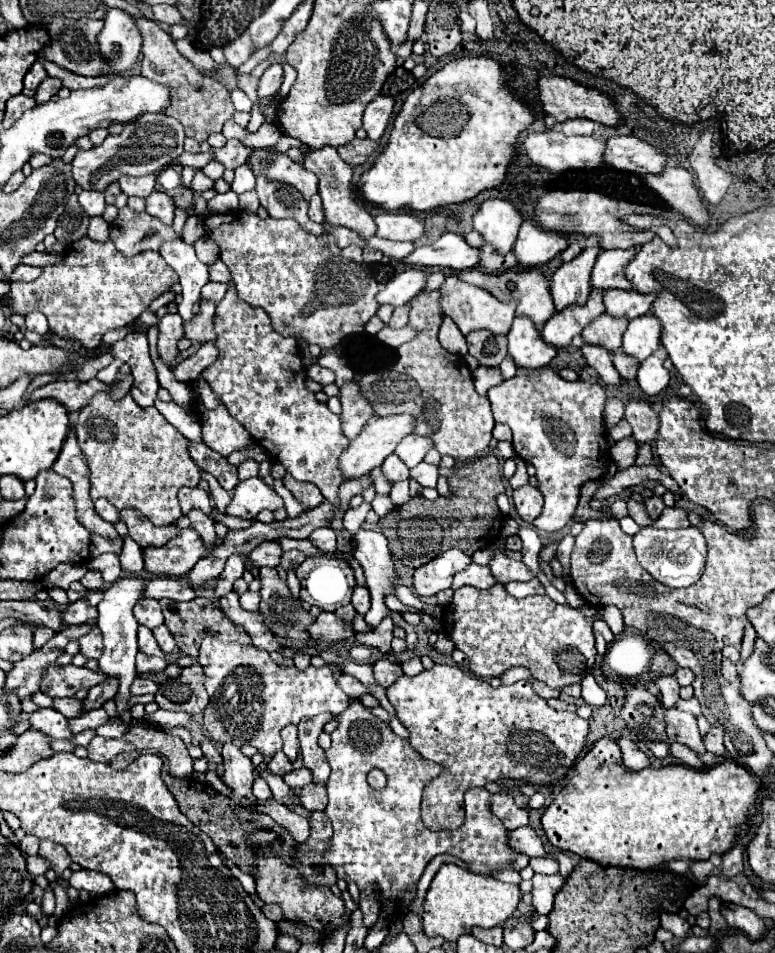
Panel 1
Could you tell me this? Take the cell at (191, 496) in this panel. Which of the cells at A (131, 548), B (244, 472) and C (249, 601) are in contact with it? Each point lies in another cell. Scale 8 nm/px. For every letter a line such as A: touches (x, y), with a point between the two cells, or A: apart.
A: apart
B: apart
C: apart

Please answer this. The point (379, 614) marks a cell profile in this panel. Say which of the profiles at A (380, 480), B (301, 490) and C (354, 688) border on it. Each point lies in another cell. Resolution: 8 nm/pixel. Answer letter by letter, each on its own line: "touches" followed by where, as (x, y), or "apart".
A: apart
B: apart
C: apart

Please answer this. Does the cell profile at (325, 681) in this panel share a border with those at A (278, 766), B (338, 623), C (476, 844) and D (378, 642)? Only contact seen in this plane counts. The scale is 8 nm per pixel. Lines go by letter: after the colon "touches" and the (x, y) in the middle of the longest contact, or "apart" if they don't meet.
A: touches (272, 755)
B: apart
C: touches (345, 709)
D: apart

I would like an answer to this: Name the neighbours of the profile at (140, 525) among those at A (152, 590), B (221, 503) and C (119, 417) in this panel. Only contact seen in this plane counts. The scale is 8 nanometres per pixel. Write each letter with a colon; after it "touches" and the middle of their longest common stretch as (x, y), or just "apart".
A: apart
B: apart
C: touches (145, 516)

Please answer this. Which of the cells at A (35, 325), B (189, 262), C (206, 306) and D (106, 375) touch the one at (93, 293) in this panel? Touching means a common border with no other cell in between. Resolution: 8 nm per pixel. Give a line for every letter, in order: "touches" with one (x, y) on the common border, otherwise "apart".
A: touches (41, 313)
B: touches (169, 265)
C: apart
D: apart

